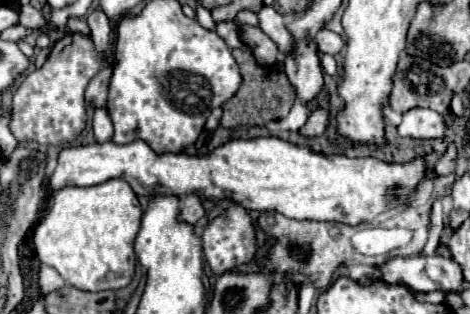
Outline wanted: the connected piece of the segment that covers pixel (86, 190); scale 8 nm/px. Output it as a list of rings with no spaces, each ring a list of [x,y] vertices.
[[[111,179],[93,187],[63,187],[51,195],[51,201],[43,213],[43,219],[35,227],[33,243],[37,257],[43,265],[49,265],[59,271],[59,275],[81,291],[99,292],[105,289],[117,291],[127,287],[135,275],[137,257],[133,251],[135,237],[141,227],[141,205],[133,189],[123,179]]]

